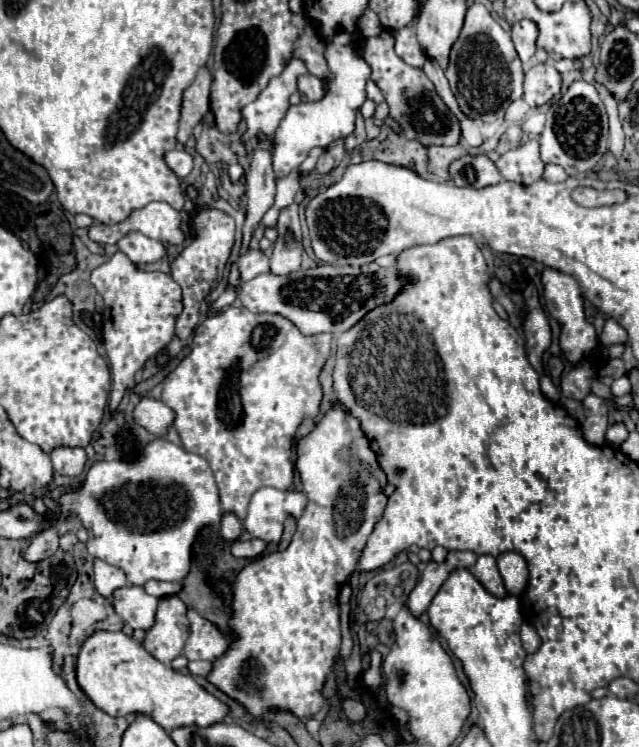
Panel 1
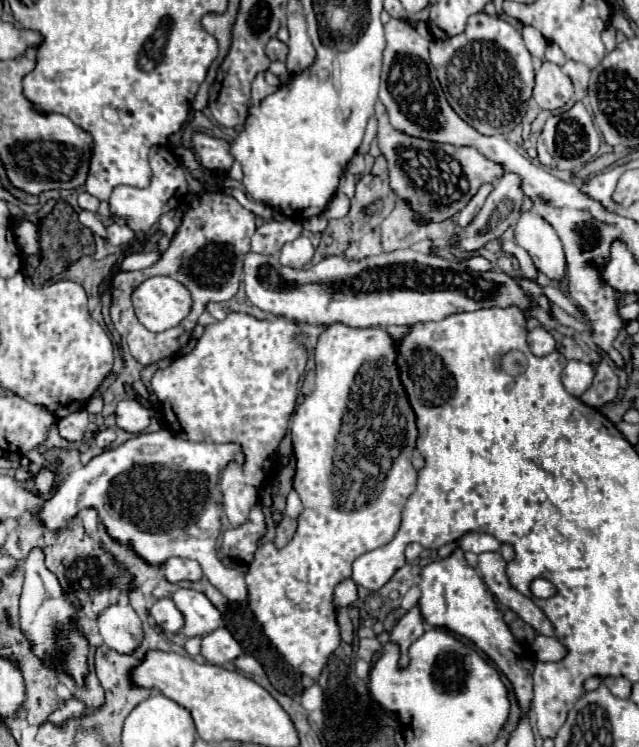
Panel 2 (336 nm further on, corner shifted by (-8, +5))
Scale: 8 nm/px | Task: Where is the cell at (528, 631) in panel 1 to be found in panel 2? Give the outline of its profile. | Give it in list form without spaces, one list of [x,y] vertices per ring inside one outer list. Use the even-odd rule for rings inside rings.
[[[538,635],[530,647],[538,661],[560,661],[566,655],[566,649],[560,645],[560,641],[556,637]]]

